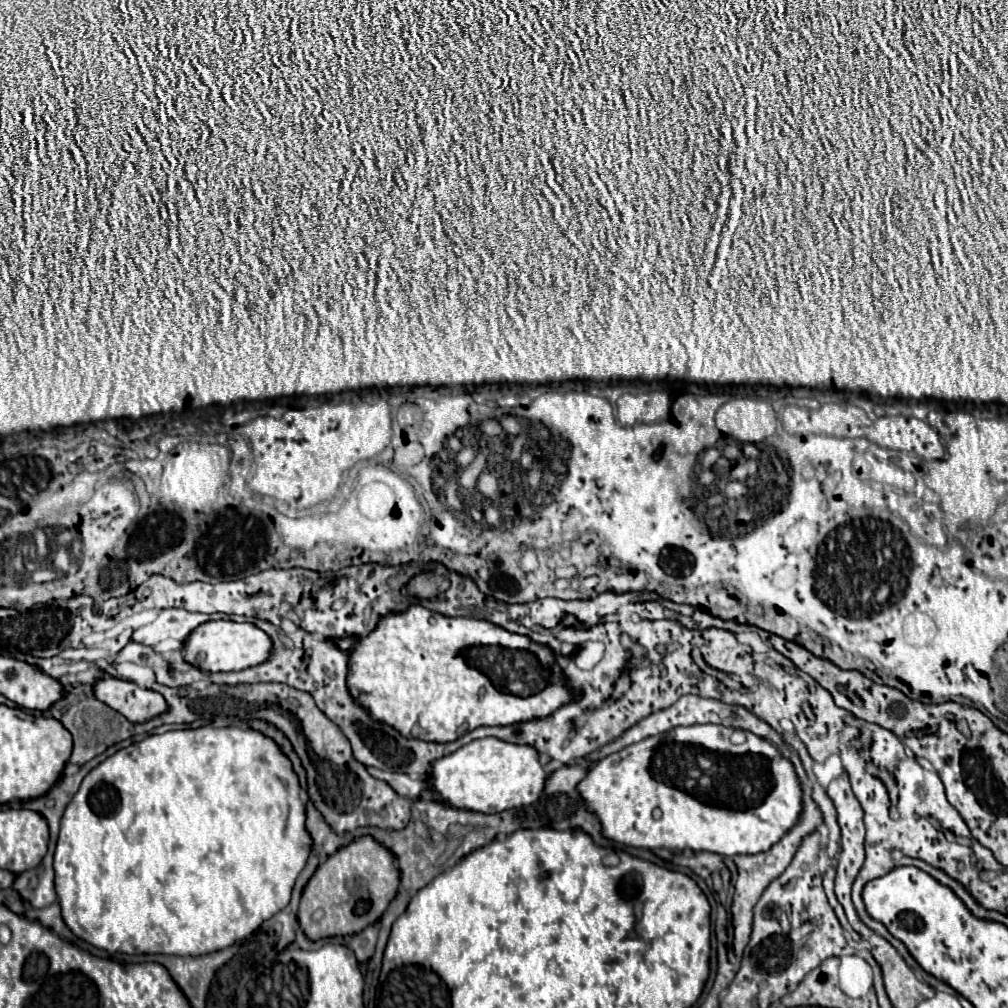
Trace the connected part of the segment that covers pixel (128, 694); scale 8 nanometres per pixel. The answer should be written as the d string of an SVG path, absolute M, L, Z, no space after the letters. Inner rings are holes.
M116 677L100 679L96 683L96 697L122 713L130 723L146 723L166 711L166 701L160 693Z

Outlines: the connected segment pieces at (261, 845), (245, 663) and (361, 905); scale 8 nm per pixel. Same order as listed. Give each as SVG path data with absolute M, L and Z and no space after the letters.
M200 727L200 729L178 729L162 735L146 737L140 743L132 743L116 751L104 763L94 767L82 781L80 789L68 803L60 835L54 853L56 871L56 895L62 907L62 919L68 929L82 941L104 949L108 953L166 953L166 955L206 955L230 947L232 943L248 937L266 919L284 909L290 901L290 893L298 873L304 869L310 857L312 839L304 829L306 813L300 803L300 783L292 771L292 763L280 753L278 745L254 729L240 727Z
M206 621L198 625L184 643L184 661L214 673L214 671L242 671L246 667L258 665L268 659L272 641L252 623L234 623L234 621Z
M360 837L346 847L340 847L316 869L304 887L298 923L310 941L360 933L382 917L388 903L396 897L398 883L400 873L392 853L388 853L388 849L378 845L372 837Z

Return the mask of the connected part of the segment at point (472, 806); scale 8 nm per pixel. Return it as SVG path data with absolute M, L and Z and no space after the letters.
M496 737L476 739L456 753L434 761L430 767L430 787L442 797L444 803L480 813L498 813L512 807L530 805L540 797L544 777L546 773L534 747L512 745Z

